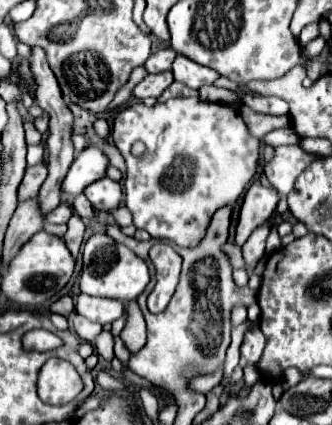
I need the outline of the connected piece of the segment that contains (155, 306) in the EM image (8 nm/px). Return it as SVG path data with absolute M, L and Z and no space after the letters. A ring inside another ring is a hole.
M155 243L149 255L157 269L157 285L151 291L147 305L153 313L159 313L167 307L169 299L175 293L175 285L179 281L179 271L181 271L181 257L167 243Z

